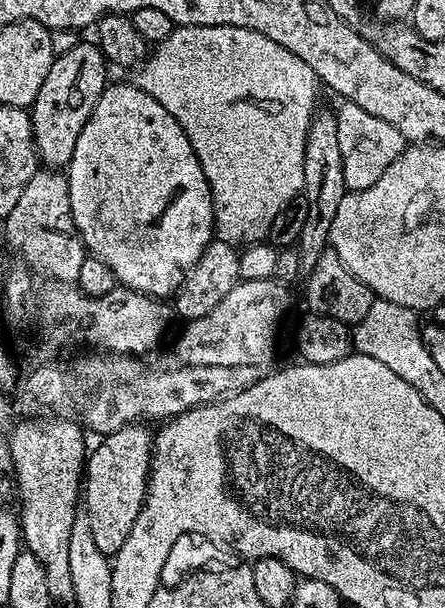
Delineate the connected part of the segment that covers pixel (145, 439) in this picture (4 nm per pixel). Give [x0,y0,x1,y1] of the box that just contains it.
[83,423,155,555]

